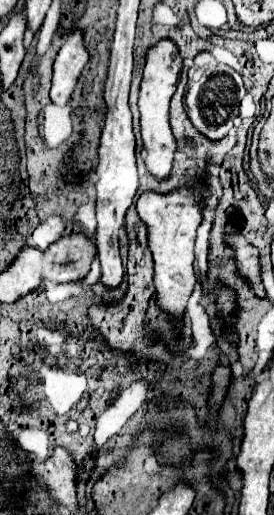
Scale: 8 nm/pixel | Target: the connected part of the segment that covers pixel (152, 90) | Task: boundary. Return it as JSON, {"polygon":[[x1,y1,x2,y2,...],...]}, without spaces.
{"polygon":[[162,38,156,42,148,52,146,52,146,62,144,62,144,74,140,82,140,96,138,96,138,108,140,108,140,134,142,134,142,144,146,150,144,166,146,170,156,176,156,178,166,178,170,176,172,168,172,158,178,148,176,138,170,130,168,122,168,104,172,94,176,92,178,78,182,70,182,56,178,52,178,46,170,38]]}

